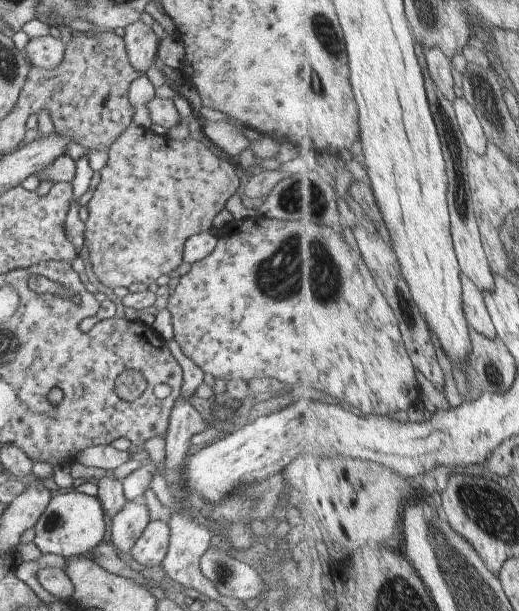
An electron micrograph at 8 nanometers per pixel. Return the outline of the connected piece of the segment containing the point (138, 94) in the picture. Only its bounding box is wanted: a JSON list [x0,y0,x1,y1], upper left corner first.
[127,74,154,130]

